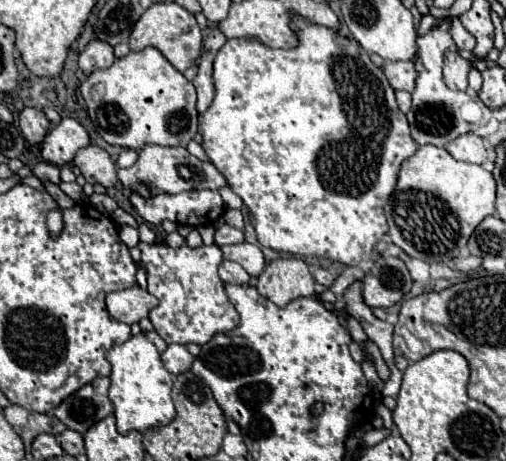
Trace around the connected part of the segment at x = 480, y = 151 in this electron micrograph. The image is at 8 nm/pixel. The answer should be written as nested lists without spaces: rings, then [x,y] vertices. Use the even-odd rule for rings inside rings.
[[[466,133],[460,135],[458,139],[450,141],[446,145],[446,151],[458,159],[458,161],[466,161],[466,163],[484,163],[486,161],[486,147],[482,137],[478,137],[476,133]]]

